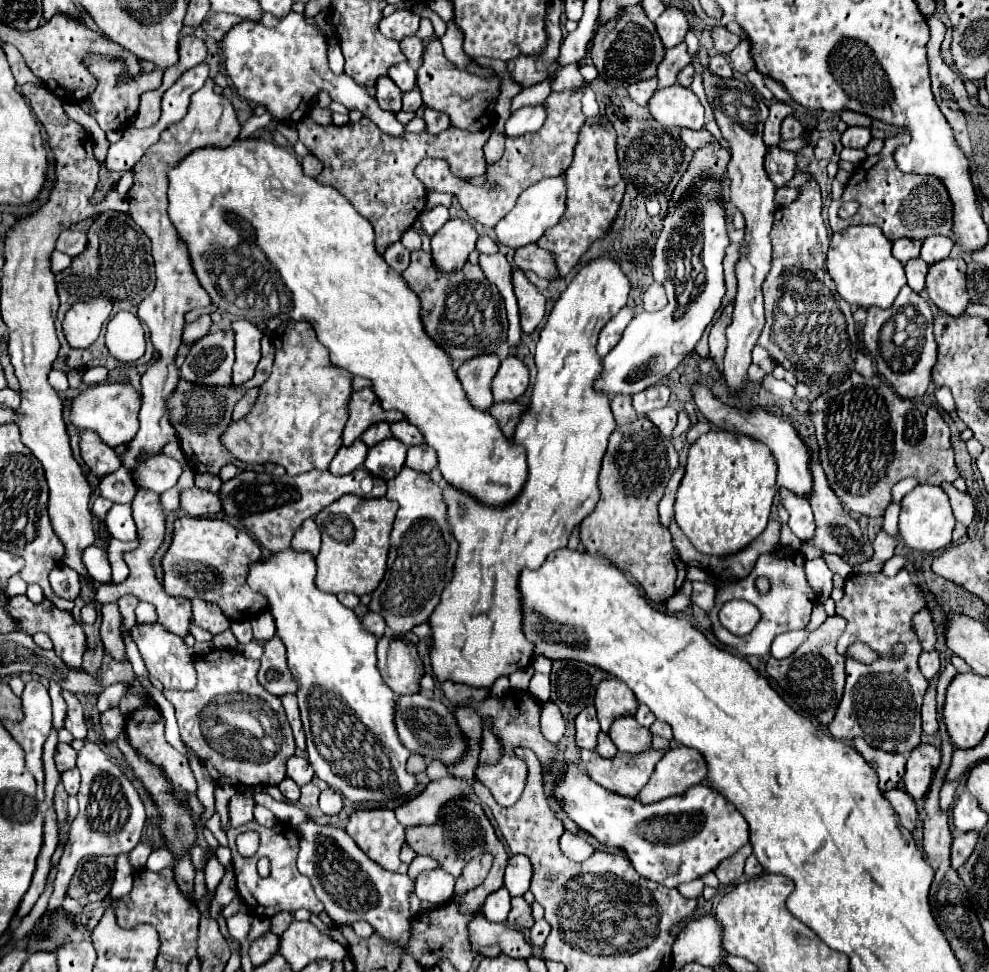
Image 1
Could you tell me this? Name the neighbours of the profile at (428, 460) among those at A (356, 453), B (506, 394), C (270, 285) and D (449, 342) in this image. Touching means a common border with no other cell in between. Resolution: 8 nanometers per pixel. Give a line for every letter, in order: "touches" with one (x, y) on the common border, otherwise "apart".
A: apart
B: apart
C: touches (433, 449)
D: apart

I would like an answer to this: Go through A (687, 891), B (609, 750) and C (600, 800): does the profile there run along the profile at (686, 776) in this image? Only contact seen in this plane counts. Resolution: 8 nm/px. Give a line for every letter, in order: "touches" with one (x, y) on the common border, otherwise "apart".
A: apart
B: apart
C: touches (669, 796)

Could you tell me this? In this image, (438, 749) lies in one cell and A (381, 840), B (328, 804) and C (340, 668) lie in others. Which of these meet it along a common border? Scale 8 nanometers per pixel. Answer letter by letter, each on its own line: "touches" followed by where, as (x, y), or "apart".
A: apart
B: apart
C: touches (396, 729)

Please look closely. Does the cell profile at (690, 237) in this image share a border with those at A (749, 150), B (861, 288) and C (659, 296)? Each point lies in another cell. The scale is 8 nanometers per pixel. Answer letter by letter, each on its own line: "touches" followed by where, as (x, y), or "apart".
A: touches (726, 185)
B: apart
C: touches (666, 296)

